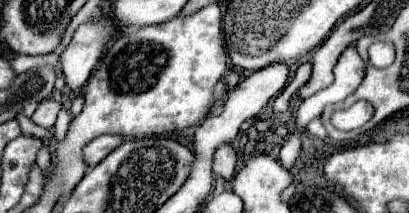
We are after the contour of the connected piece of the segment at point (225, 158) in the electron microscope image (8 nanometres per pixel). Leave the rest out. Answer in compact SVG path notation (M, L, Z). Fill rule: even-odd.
M232 145L218 147L216 157L214 157L214 173L222 177L224 181L230 181L236 173L236 161L238 161L238 155L232 149Z

